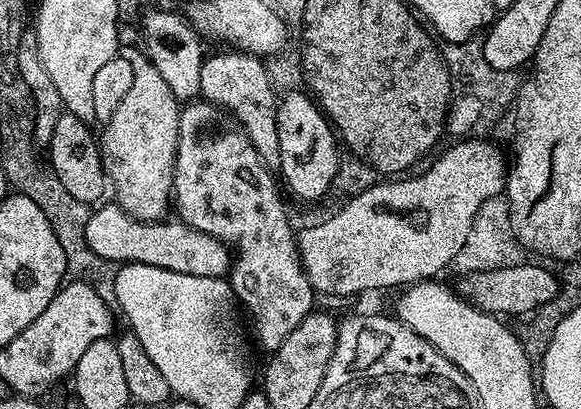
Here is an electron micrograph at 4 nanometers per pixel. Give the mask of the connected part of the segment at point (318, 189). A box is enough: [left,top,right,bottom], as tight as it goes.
[277,91,342,199]

